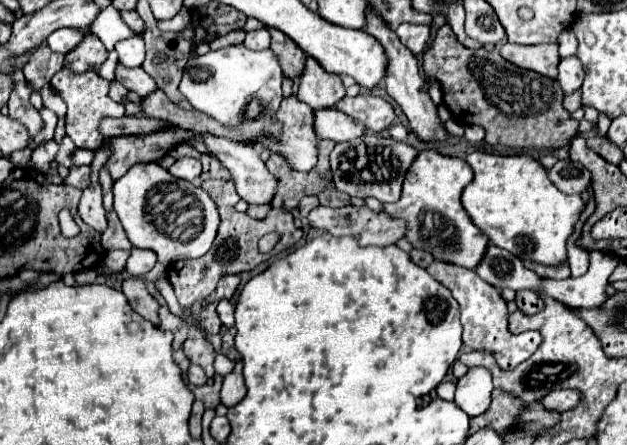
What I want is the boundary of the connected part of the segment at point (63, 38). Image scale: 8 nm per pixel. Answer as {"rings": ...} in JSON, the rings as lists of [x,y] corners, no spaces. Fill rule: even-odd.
{"rings":[[[58,29],[46,39],[46,43],[52,51],[58,51],[58,53],[66,55],[72,49],[78,47],[78,43],[86,37],[86,33],[88,31],[80,31],[80,29]]]}

